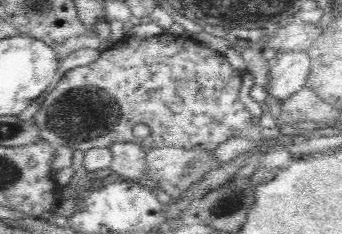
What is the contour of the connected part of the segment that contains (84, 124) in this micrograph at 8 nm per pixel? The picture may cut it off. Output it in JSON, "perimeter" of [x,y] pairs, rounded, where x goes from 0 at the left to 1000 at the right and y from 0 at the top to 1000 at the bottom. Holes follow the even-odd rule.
{"perimeter":[[[497,124],[491,137],[477,137],[444,158],[418,158],[418,150],[368,150],[351,171],[342,171],[310,214],[292,222],[292,239],[275,252],[266,269],[249,278],[228,278],[202,291],[181,312],[181,329],[170,333],[167,355],[137,385],[129,406],[108,419],[99,440],[111,444],[105,479],[82,504],[96,517],[96,538],[108,547],[108,590],[117,607],[167,611],[173,624],[205,628],[211,641],[237,645],[249,658],[281,632],[325,632],[342,611],[395,607],[412,632],[471,632],[480,624],[512,620],[515,628],[570,628],[570,620],[599,620],[608,637],[629,641],[652,603],[664,603],[670,585],[693,585],[705,568],[716,568],[731,547],[737,513],[734,483],[711,453],[699,427],[699,380],[705,363],[711,308],[670,274],[655,231],[626,218],[588,175],[570,175],[558,158],[535,145],[535,128]],[[418,517],[436,526],[447,551],[447,573],[430,594],[395,594],[383,543],[389,526]]]}

